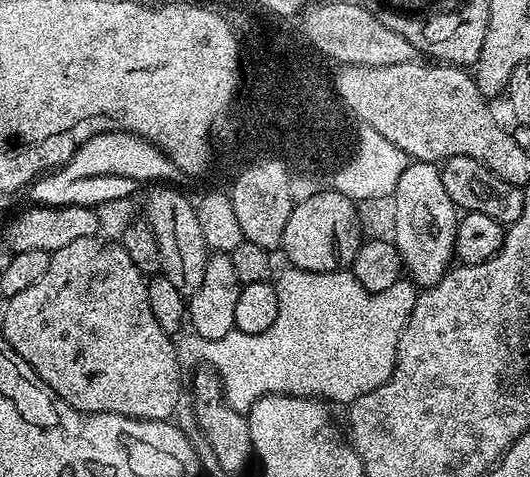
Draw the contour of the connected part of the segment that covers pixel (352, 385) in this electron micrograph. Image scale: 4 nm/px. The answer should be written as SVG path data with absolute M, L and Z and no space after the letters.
M287 268L287 271L280 276L279 282L274 283L274 288L277 292L277 320L273 320L273 325L270 328L265 328L265 332L250 334L249 332L234 329L225 336L221 336L221 340L206 342L204 338L196 337L194 339L195 343L191 346L192 352L197 357L204 358L207 361L204 363L215 371L219 383L223 385L223 398L229 404L229 408L233 408L238 414L246 415L247 411L253 408L255 401L258 398L263 398L266 394L292 394L298 398L314 398L322 395L324 399L330 400L332 403L343 402L343 404L350 404L353 400L357 400L357 396L365 396L365 392L373 392L373 388L381 388L381 384L385 384L385 380L389 380L397 360L399 337L403 331L403 326L409 320L409 316L415 307L417 287L414 282L400 280L397 284L393 284L393 288L385 288L385 292L369 292L365 288L361 288L361 284L347 268L330 270L324 274L310 274L308 270Z

